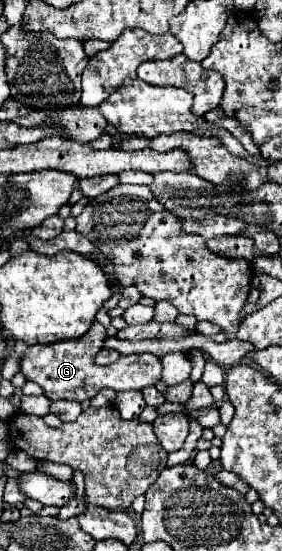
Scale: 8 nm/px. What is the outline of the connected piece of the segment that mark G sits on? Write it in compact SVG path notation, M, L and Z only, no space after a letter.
M93 323L87 333L75 340L59 341L51 345L31 345L21 361L21 373L29 381L41 385L49 399L67 399L67 401L85 401L93 399L93 391L113 389L113 391L127 391L127 389L145 389L155 385L161 379L161 359L151 353L141 355L125 355L113 365L97 367L95 363L97 353L102 349L103 339L107 337L105 327L101 323Z

